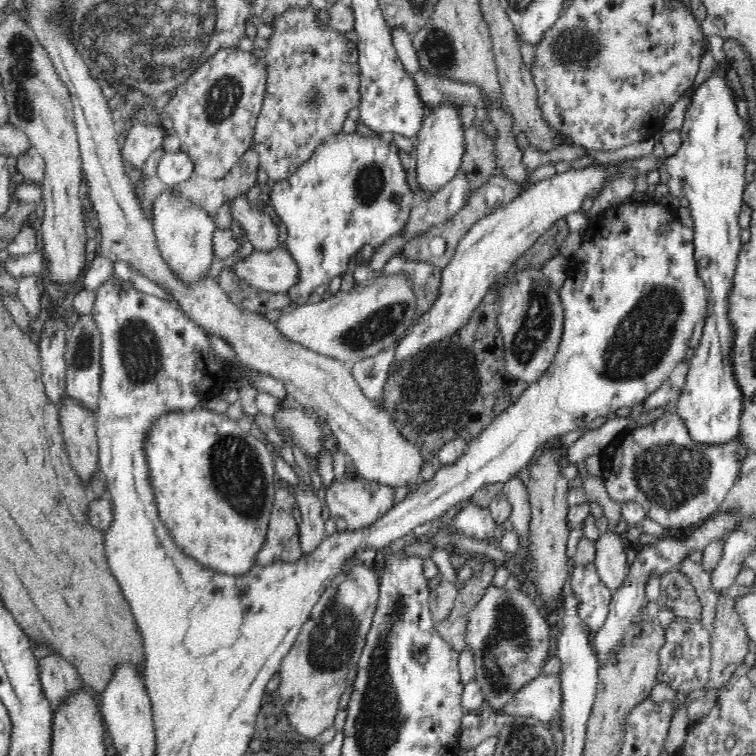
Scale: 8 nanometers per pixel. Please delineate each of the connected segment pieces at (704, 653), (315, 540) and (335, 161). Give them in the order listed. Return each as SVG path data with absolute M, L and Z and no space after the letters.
M675 616L675 621L664 629L664 644L662 644L662 648L660 648L660 666L658 666L658 674L656 674L656 682L666 682L669 684L671 688L676 692L676 690L682 690L688 695L690 692L694 692L694 690L703 689L708 684L708 676L710 674L711 668L711 642L710 642L710 633L706 631L706 627L701 623L700 617L698 620L695 618L684 618L683 616Z
M299 482L294 492L297 506L302 514L299 524L299 540L302 555L310 555L326 536L325 521L322 518L322 502L312 486Z
M338 132L326 138L292 176L271 183L270 193L273 213L286 224L288 237L283 248L294 256L300 267L298 284L288 290L291 303L297 305L307 303L322 284L329 284L336 276L352 272L351 256L360 252L364 245L371 245L376 250L390 237L398 236L407 223L415 195L398 157L398 148L391 138L385 135L368 137L359 132Z

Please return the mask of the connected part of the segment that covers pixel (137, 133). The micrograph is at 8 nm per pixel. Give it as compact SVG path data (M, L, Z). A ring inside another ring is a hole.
M156 125L129 126L121 146L123 161L131 168L142 168L146 159L161 148L164 137L163 129Z

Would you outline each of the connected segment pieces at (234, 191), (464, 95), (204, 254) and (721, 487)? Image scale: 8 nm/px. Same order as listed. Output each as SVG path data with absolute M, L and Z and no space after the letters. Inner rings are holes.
M250 148L240 156L240 160L231 168L224 179L223 195L226 200L245 194L256 185L256 173L259 170L259 158Z
M425 70L412 75L421 100L432 109L440 102L457 102L461 106L471 104L485 108L485 94L473 84L438 78Z
M178 189L163 191L154 201L151 216L157 246L169 268L184 284L196 284L208 276L215 257L213 238L218 230L208 211L190 201Z
M665 412L653 424L643 427L633 425L616 437L600 454L602 481L614 502L636 501L648 519L667 529L694 530L719 510L728 491L740 476L742 462L749 452L738 436L721 445L695 443L677 412Z

